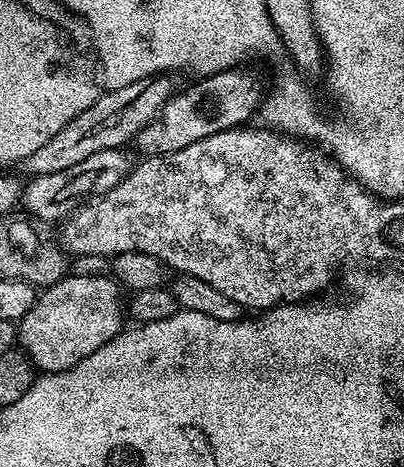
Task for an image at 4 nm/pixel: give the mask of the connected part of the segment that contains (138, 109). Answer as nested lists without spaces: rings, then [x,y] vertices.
[[[157,76],[155,78],[143,78],[134,84],[130,84],[127,90],[112,90],[104,94],[86,112],[78,112],[74,120],[66,124],[55,136],[50,136],[42,148],[36,148],[30,152],[18,164],[21,175],[35,176],[37,174],[49,174],[50,172],[62,172],[66,168],[74,168],[74,164],[82,164],[86,156],[94,156],[94,152],[103,150],[118,150],[131,143],[136,135],[150,125],[160,113],[168,99],[174,94],[171,77]]]

